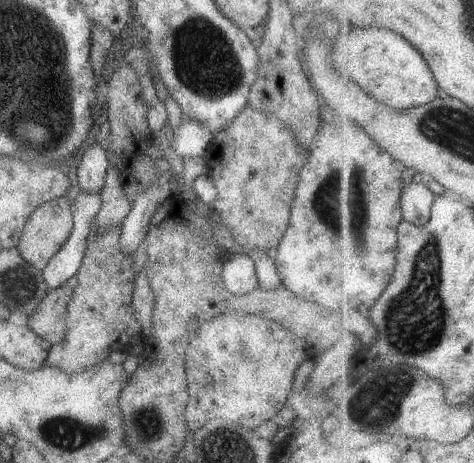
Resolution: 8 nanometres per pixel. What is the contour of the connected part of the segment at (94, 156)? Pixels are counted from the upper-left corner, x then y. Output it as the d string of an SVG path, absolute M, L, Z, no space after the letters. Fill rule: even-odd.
M94 143L83 150L76 170L76 178L81 192L101 192L107 169L106 149Z

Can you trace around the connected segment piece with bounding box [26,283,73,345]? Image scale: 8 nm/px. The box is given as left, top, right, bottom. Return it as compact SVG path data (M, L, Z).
M65 283L48 288L37 310L27 318L26 325L50 345L61 342L65 338L65 314L71 296L73 290Z

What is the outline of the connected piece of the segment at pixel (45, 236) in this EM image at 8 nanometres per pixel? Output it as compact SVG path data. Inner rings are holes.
M63 196L45 201L31 212L25 226L23 226L19 242L16 246L21 258L25 262L41 271L49 262L51 256L59 252L59 249L63 246L73 228L71 207L68 199Z

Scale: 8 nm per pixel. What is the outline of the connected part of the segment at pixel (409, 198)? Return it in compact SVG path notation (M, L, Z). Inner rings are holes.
M414 179L403 186L402 209L405 221L422 226L429 222L437 194L426 185L426 179Z

